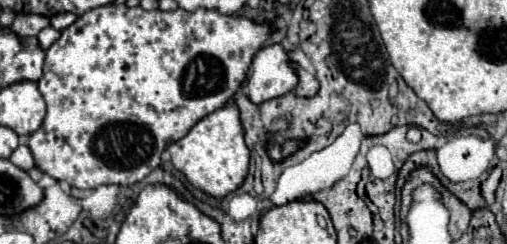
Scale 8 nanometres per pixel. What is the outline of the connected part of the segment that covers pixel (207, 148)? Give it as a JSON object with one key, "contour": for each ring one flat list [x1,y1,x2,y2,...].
{"contour":[[234,100,228,102,228,106,212,112,204,120,200,120,182,140,174,142,168,148,172,156,172,164,176,170,180,170,188,182,202,190,208,196,224,198,230,192,238,190,244,184,244,178,248,174,248,162,250,162,250,150,244,144,244,130,240,124,240,112,234,104]]}

